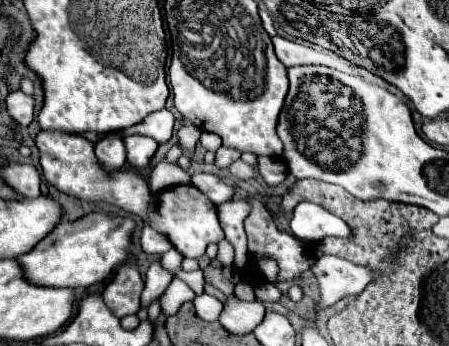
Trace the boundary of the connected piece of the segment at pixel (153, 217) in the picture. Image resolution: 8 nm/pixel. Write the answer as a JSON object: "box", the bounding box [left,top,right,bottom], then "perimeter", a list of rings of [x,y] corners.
{"box":[35,130,225,258],"perimeter":[[[41,130],[35,138],[35,144],[39,148],[43,176],[51,186],[85,202],[103,202],[137,214],[145,224],[153,226],[153,230],[167,236],[173,248],[185,258],[199,258],[205,254],[205,248],[211,242],[217,244],[225,238],[217,220],[217,206],[193,184],[175,184],[153,192],[143,174],[131,166],[123,166],[111,172],[103,168],[95,156],[95,144],[89,142],[83,134]]]}

